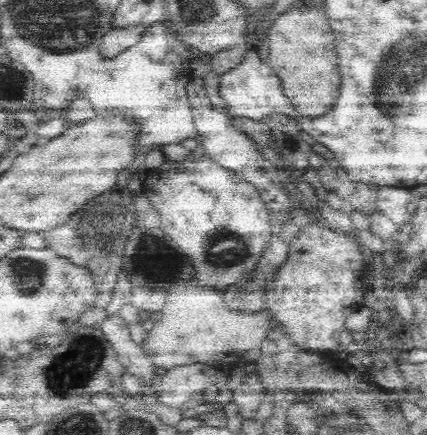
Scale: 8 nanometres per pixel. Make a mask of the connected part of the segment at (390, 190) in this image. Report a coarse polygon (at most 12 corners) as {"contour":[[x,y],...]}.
{"contour":[[380,187],[377,211],[398,229],[410,223],[410,190]]}

